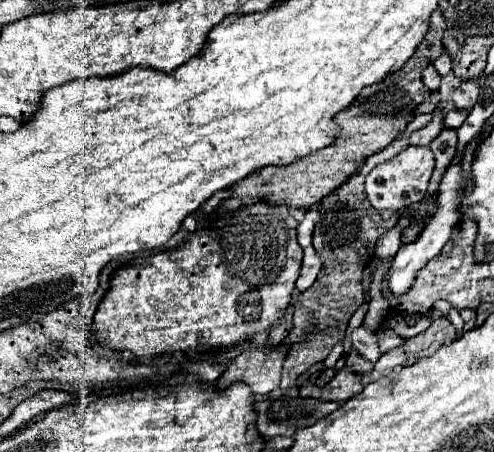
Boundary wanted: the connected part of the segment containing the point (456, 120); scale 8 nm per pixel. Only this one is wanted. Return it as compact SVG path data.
M451 109L447 115L445 115L445 127L451 127L451 129L459 129L463 125L463 119L467 119L469 111L467 109Z

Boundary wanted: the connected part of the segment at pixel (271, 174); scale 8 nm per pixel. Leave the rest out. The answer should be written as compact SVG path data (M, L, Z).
M437 7L431 15L429 31L427 31L427 35L431 35L431 43L423 41L397 73L387 75L387 79L383 79L381 83L365 87L359 93L359 99L355 99L349 107L345 107L343 111L339 111L335 115L335 123L339 125L339 135L335 137L335 141L329 147L317 151L315 155L311 155L307 159L295 161L287 167L265 167L263 171L255 171L255 175L249 175L247 179L235 183L231 187L231 197L223 199L219 203L219 207L209 217L209 223L213 223L219 215L223 215L227 211L235 211L239 207L253 205L255 201L287 205L287 207L295 207L295 209L307 209L307 207L313 207L315 203L319 203L335 187L339 187L349 175L353 175L361 167L361 161L365 157L387 147L397 137L397 133L403 131L407 127L407 123L413 119L409 115L413 111L413 107L429 97L429 89L421 81L421 71L431 63L429 59L443 53L443 45L441 45L443 29L445 29L445 19L443 19L441 9Z

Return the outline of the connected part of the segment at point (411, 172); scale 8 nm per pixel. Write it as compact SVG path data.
M409 145L405 151L397 153L393 159L377 165L365 181L365 193L371 201L371 205L375 209L405 209L413 203L417 203L419 199L423 199L423 195L427 193L427 185L431 179L435 167L435 159L429 147L415 147Z

